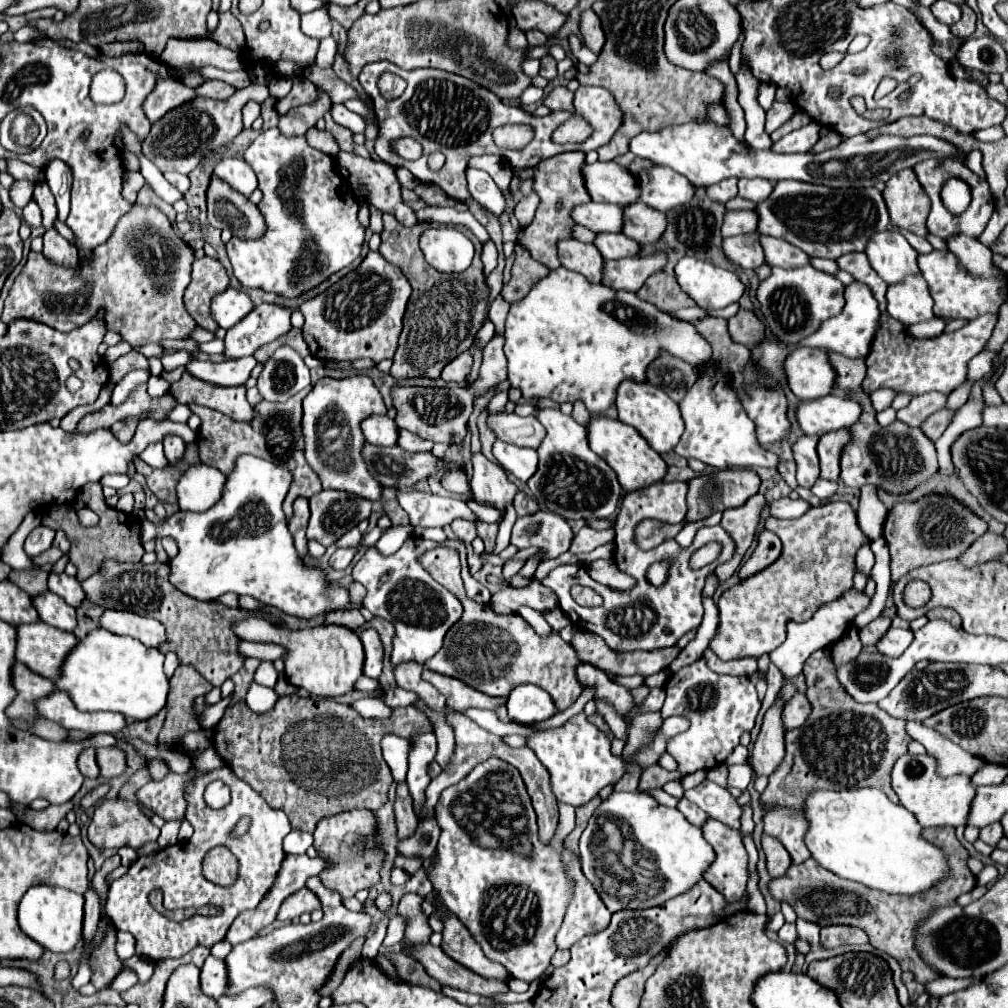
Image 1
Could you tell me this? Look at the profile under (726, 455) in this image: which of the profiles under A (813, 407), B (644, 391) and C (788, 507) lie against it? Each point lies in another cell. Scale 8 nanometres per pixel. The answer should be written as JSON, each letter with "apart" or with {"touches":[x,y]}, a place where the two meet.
{"A":"apart","B":{"touches":[684,426]},"C":"apart"}

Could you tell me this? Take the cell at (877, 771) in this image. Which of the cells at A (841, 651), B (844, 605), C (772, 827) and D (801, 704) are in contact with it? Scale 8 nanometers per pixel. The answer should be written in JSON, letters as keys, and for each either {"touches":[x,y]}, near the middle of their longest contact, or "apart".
{"A":{"touches":[832,658]},"B":{"touches":[810,655]},"C":{"touches":[785,807]},"D":{"touches":[807,717]}}

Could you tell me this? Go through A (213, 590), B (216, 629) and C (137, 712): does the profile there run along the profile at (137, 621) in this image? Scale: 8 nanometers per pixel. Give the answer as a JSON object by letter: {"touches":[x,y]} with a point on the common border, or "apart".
{"A":"apart","B":{"touches":[145,616]},"C":{"touches":[130,637]}}

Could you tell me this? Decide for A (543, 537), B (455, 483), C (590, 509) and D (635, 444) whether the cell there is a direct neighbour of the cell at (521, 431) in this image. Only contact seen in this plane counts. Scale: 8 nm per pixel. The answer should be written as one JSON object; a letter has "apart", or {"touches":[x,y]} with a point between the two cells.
{"A":"apart","B":"apart","C":{"touches":[538,421]},"D":"apart"}

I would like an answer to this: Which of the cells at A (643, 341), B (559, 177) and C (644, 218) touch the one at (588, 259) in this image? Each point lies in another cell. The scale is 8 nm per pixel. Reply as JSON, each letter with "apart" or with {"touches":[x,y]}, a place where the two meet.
{"A":{"touches":[581,274]},"B":{"touches":[557,248]},"C":"apart"}

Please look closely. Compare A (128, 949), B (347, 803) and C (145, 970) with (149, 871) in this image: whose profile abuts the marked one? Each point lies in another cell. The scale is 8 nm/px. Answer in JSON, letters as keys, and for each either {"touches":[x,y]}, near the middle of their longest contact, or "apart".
{"A":{"touches":[132,935]},"B":{"touches":[260,795]},"C":{"touches":[145,957]}}

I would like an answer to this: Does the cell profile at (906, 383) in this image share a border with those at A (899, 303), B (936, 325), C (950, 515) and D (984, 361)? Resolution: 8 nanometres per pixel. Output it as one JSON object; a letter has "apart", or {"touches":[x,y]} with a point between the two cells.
{"A":{"touches":[897,320]},"B":{"touches":[921,338]},"C":"apart","D":{"touches":[969,361]}}

